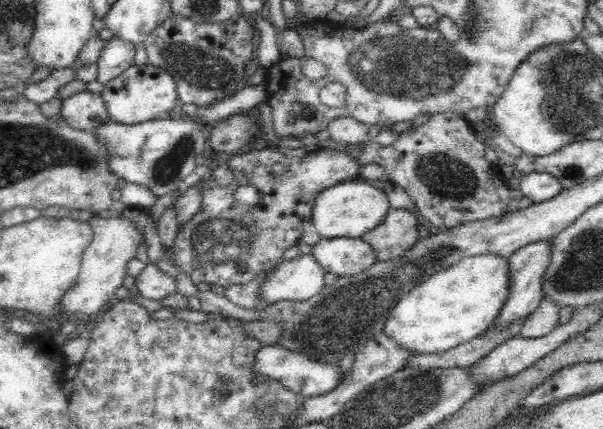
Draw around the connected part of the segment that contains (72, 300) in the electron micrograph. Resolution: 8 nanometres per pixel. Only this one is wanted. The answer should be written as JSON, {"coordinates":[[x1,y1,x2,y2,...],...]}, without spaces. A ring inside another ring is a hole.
{"coordinates":[[98,215,92,216,88,219,87,223,93,230,93,241,85,249,83,253,83,259,81,261,81,267,77,280,71,288,65,291,65,294,61,297,59,303,59,309,66,313,66,315,74,313,79,316,83,316,88,319,96,318,99,314,105,310,115,298,116,290,123,285,124,276,127,273,127,263,136,257,136,250,142,241,145,239,145,235,138,232,138,229,130,221,126,220,124,216,111,217,108,219,99,217]]}

